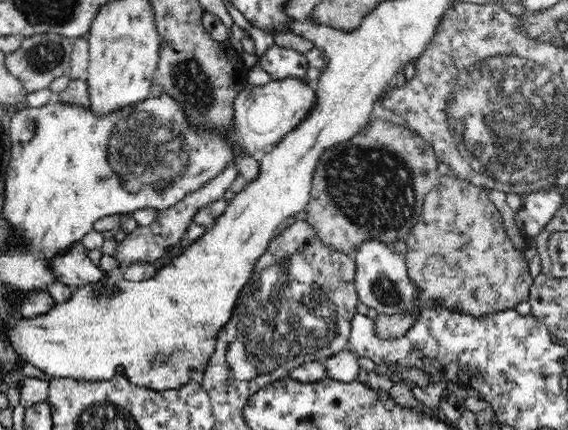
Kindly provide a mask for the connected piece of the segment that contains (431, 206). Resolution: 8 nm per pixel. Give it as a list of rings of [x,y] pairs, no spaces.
[[[453,174],[441,176],[425,196],[421,215],[404,240],[408,248],[405,256],[408,275],[421,289],[421,312],[427,301],[433,299],[446,301],[449,306],[457,306],[475,316],[514,309],[517,304],[528,301],[534,283],[528,261],[524,253],[513,246],[513,241],[503,229],[501,214],[489,199],[489,192],[485,188]]]

